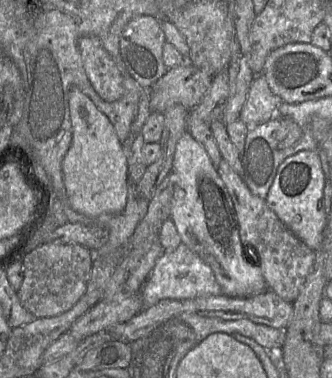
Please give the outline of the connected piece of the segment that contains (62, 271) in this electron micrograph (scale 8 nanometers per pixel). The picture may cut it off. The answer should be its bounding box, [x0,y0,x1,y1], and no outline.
[17,243,91,318]

